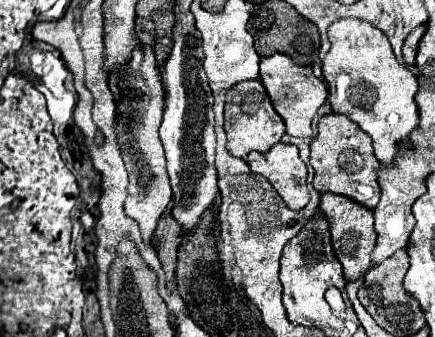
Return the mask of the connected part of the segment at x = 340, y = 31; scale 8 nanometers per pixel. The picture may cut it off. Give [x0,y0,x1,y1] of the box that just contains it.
[322,17,418,165]

